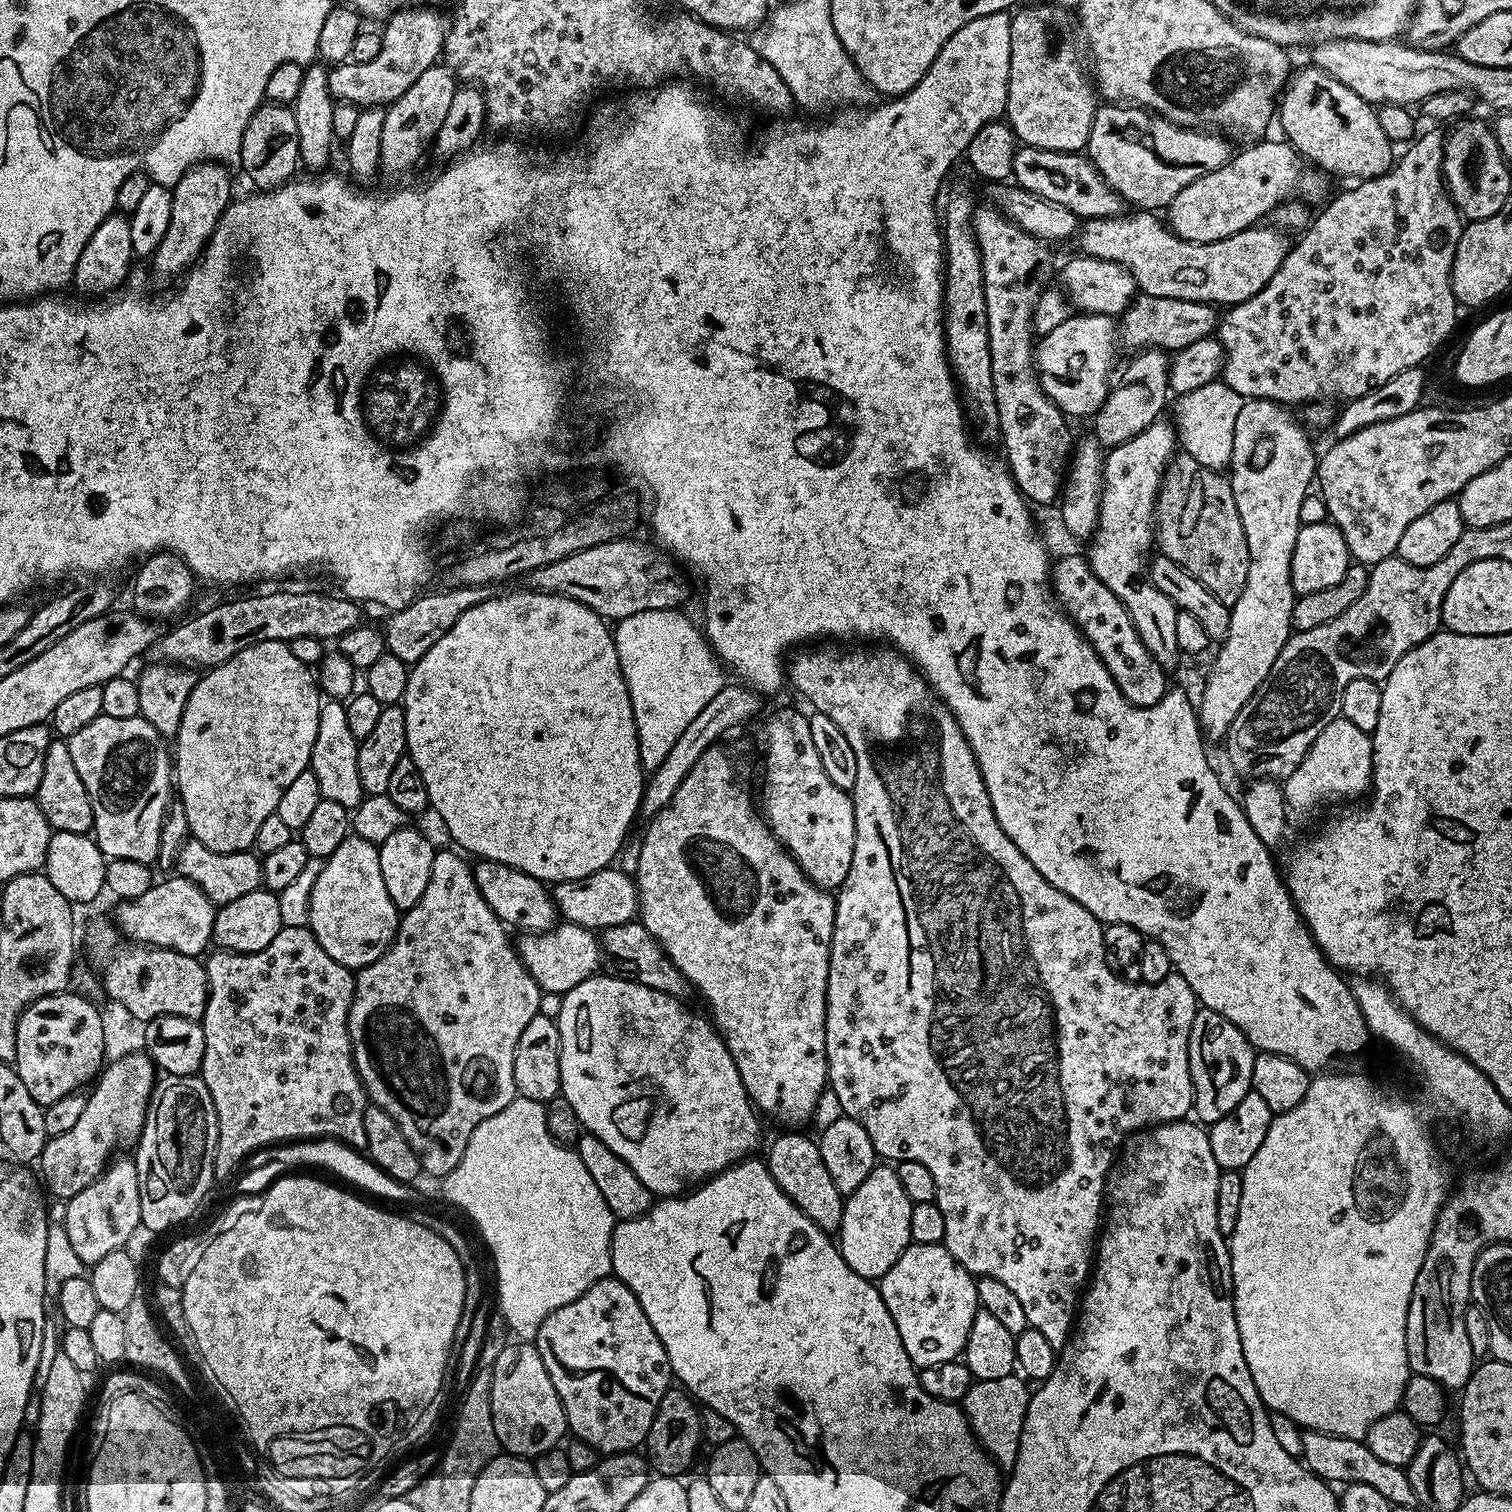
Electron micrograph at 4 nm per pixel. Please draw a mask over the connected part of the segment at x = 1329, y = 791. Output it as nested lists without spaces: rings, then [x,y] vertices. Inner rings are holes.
[[[1344,716],[1326,726],[1310,746],[1306,758],[1283,781],[1284,802],[1296,812],[1312,812],[1323,804],[1336,804],[1339,800],[1363,797],[1372,786],[1372,737],[1358,730]]]

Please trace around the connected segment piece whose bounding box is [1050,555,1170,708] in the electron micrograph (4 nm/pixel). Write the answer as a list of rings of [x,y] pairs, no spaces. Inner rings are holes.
[[[1064,556],[1053,563],[1050,568],[1050,587],[1053,597],[1061,609],[1071,618],[1073,624],[1088,644],[1098,654],[1098,658],[1110,670],[1118,690],[1131,704],[1139,708],[1154,706],[1169,691],[1170,684],[1166,677],[1166,669],[1146,650],[1142,638],[1138,638],[1138,630],[1134,630],[1134,622],[1118,602],[1114,590],[1100,581],[1089,566],[1087,559],[1080,556]]]

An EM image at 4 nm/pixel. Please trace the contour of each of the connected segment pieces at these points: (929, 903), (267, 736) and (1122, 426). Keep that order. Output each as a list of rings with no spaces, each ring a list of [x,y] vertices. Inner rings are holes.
[[[887,647],[880,648],[877,652],[844,652],[839,656],[832,648],[816,648],[813,652],[800,652],[796,657],[791,657],[786,668],[786,676],[806,699],[813,705],[815,711],[826,714],[846,734],[846,742],[850,742],[850,750],[854,750],[854,758],[858,758],[858,782],[850,789],[852,805],[854,806],[854,822],[856,823],[856,837],[854,838],[854,858],[850,862],[850,874],[846,874],[843,884],[835,893],[836,913],[834,914],[834,934],[830,944],[830,970],[828,971],[828,989],[826,990],[826,1058],[828,1059],[828,1082],[830,1089],[838,1094],[838,1099],[842,1102],[844,1115],[852,1120],[857,1120],[870,1134],[870,1142],[874,1146],[877,1157],[886,1159],[888,1162],[899,1162],[909,1160],[910,1162],[922,1162],[926,1170],[934,1178],[936,1187],[936,1199],[934,1203],[938,1210],[942,1210],[942,1218],[946,1222],[946,1234],[942,1241],[945,1248],[950,1250],[952,1257],[972,1273],[973,1277],[979,1278],[989,1276],[998,1278],[1018,1297],[1018,1302],[1022,1302],[1022,1311],[1028,1319],[1028,1327],[1039,1330],[1058,1350],[1063,1348],[1068,1342],[1068,1337],[1074,1331],[1074,1321],[1078,1316],[1078,1301],[1082,1296],[1082,1289],[1090,1276],[1090,1269],[1094,1264],[1094,1241],[1102,1228],[1102,1209],[1106,1204],[1106,1185],[1108,1183],[1108,1173],[1112,1171],[1112,1165],[1118,1159],[1118,1153],[1128,1137],[1147,1129],[1149,1126],[1157,1124],[1169,1124],[1175,1120],[1183,1120],[1193,1111],[1194,1097],[1192,1095],[1192,1075],[1190,1074],[1190,1062],[1188,1061],[1188,1043],[1190,1042],[1190,1030],[1194,1026],[1194,1018],[1198,1011],[1198,1001],[1194,990],[1190,990],[1190,982],[1182,978],[1179,974],[1173,974],[1162,978],[1162,982],[1157,984],[1145,984],[1143,982],[1133,982],[1115,972],[1106,962],[1104,953],[1104,925],[1086,906],[1074,902],[1070,894],[1062,894],[1006,838],[1006,832],[1002,826],[998,826],[998,818],[994,814],[994,808],[990,802],[990,794],[984,789],[984,779],[980,773],[979,766],[972,753],[972,747],[964,736],[960,723],[956,717],[948,710],[947,704],[941,702],[934,695],[933,689],[927,680],[918,671],[915,664],[907,656],[900,655],[899,651],[889,650]]]
[[[282,640],[274,642],[258,642],[254,646],[246,646],[234,658],[230,658],[217,668],[207,669],[206,674],[197,679],[194,690],[186,702],[186,710],[182,714],[180,729],[176,731],[174,743],[176,743],[176,756],[174,755],[174,784],[178,789],[178,799],[186,810],[188,819],[188,831],[202,846],[206,846],[215,852],[242,852],[251,849],[254,845],[254,834],[258,834],[258,826],[262,821],[270,818],[270,814],[276,811],[278,798],[282,798],[282,790],[298,778],[298,774],[309,771],[312,763],[312,751],[314,750],[314,738],[318,738],[318,714],[322,703],[322,693],[317,685],[317,677],[313,669],[307,664],[298,662],[294,654],[288,649],[287,643]]]
[[[1149,348],[1139,351],[1127,366],[1122,384],[1116,385],[1109,391],[1103,406],[1092,418],[1094,423],[1093,437],[1101,447],[1116,447],[1122,442],[1136,437],[1158,420],[1163,413],[1169,389],[1170,356],[1163,349]]]

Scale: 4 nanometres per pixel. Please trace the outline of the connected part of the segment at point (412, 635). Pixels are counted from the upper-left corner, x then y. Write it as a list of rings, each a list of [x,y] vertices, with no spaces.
[[[461,584],[447,587],[441,592],[425,591],[415,600],[411,600],[405,608],[395,609],[389,615],[392,617],[382,624],[387,651],[402,658],[409,666],[418,663],[422,654],[426,654],[426,650],[430,650],[430,646],[434,646],[434,642],[438,642],[438,638],[442,638],[442,634],[446,634],[450,626],[454,626],[454,622],[458,622],[458,618],[462,618],[462,614],[470,610],[470,606],[478,606],[494,594],[491,587],[462,586]]]

